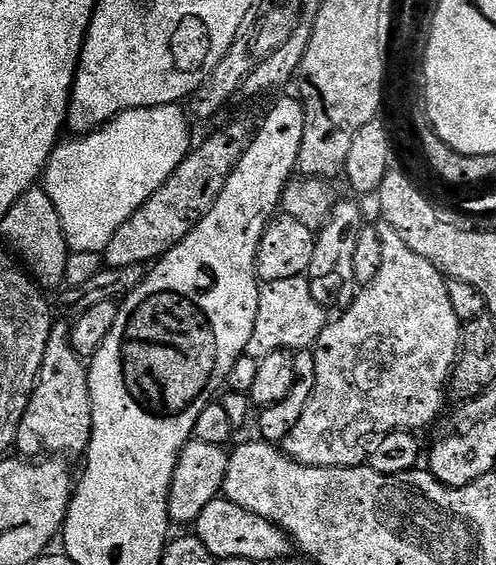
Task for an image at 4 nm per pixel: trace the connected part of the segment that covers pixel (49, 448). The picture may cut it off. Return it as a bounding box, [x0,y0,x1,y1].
[16,323,90,458]

